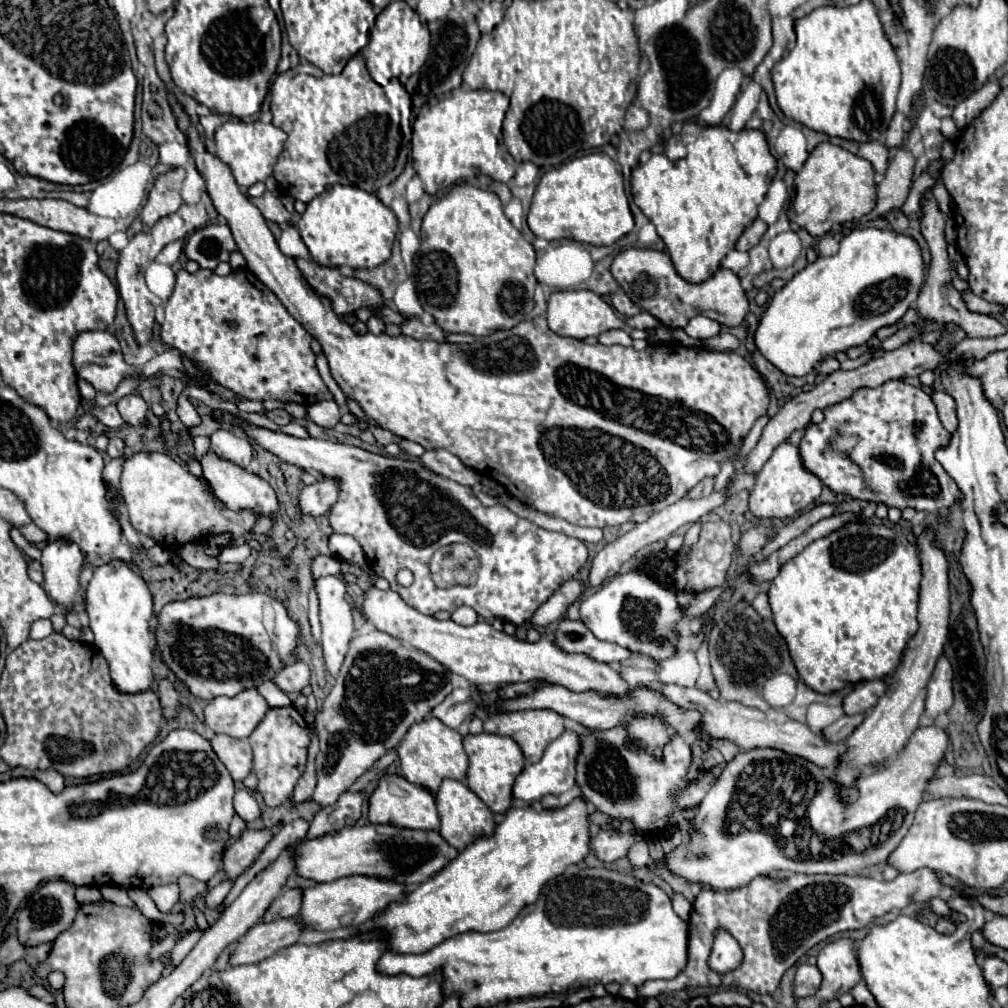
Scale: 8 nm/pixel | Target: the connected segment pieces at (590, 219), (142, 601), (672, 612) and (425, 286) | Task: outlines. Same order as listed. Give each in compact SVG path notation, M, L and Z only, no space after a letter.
M587 154L545 172L533 194L527 216L531 232L545 240L577 240L593 246L611 246L633 230L633 216L623 178L607 154Z
M111 560L93 570L93 578L87 586L87 616L89 626L95 634L95 648L105 656L111 672L113 686L123 694L145 692L153 684L151 672L151 632L149 622L153 616L153 598L151 592L135 570L125 562Z
M637 570L615 576L607 586L597 590L593 596L581 600L581 620L583 624L599 638L615 642L631 652L645 654L657 662L663 662L675 654L675 648L667 644L677 634L677 624L683 614L675 592L663 588L649 576L643 576Z
M457 184L427 210L421 226L421 250L413 260L411 280L423 310L429 312L445 332L489 336L491 330L507 330L519 324L533 310L533 292L537 278L533 276L535 250L521 232L503 214L497 194Z

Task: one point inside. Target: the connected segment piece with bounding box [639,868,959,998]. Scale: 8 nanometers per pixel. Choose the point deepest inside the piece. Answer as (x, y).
(776, 921)

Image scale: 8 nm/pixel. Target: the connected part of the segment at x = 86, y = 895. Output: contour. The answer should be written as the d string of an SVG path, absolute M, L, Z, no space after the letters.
M79 886L77 892L75 892L75 898L77 898L79 904L91 904L91 902L99 902L101 894L93 886Z

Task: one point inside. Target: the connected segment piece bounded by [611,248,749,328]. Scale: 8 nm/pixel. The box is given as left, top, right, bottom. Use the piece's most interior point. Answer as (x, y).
(649, 278)

